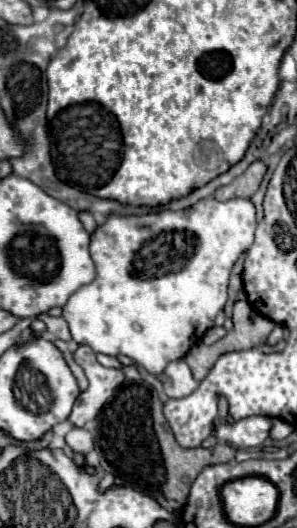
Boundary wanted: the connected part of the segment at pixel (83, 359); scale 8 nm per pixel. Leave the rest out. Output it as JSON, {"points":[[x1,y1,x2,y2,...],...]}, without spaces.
{"points":[[80,346,74,352,74,360,82,366,88,378,88,388,78,396,68,416,68,422,80,428,88,420,94,420,98,416,102,406,114,396,116,388,124,382,124,374,118,368,104,368,102,364,98,364,96,354,88,346]]}

